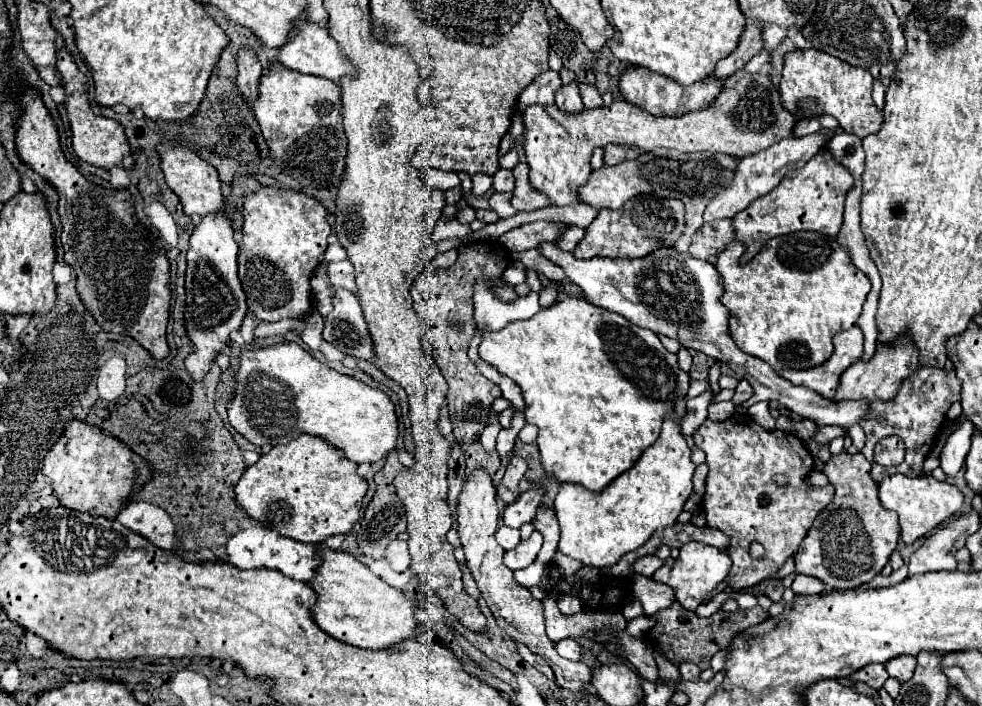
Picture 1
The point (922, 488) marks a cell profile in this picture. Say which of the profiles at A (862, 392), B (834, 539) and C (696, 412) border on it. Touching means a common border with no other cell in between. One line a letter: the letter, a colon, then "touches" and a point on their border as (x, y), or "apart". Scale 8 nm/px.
A: apart
B: touches (889, 509)
C: apart

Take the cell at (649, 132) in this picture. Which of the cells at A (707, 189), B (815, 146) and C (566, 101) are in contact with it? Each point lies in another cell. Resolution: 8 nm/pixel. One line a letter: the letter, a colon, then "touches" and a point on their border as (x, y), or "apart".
A: touches (692, 151)
B: touches (766, 148)
C: touches (568, 112)

